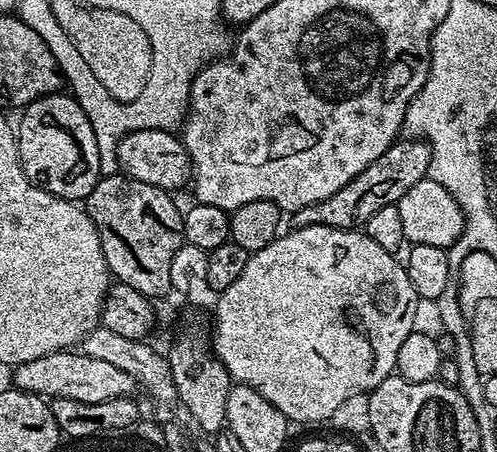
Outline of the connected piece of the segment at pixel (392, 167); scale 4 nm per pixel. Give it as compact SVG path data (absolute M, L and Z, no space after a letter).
M420 138L398 139L397 143L392 144L386 152L379 154L379 158L375 158L375 162L371 162L371 166L367 166L367 170L363 170L355 178L351 178L351 182L347 182L347 186L343 186L343 190L335 190L335 194L331 194L331 198L323 198L323 202L303 206L297 212L292 213L292 227L331 226L332 228L347 228L350 230L360 229L367 222L367 218L371 218L371 214L375 214L383 207L396 205L397 200L403 198L403 194L407 194L407 190L411 190L411 186L415 186L415 182L426 179L428 174L429 150L426 141Z

